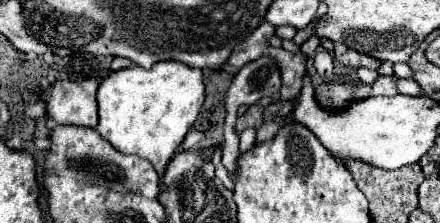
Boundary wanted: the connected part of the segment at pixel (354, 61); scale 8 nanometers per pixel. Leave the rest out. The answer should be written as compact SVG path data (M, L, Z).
M334 43L334 59L342 65L348 65L352 69L356 67L368 67L368 69L378 69L380 61L378 59L368 59L368 55L360 55L358 51L352 51L340 43Z

